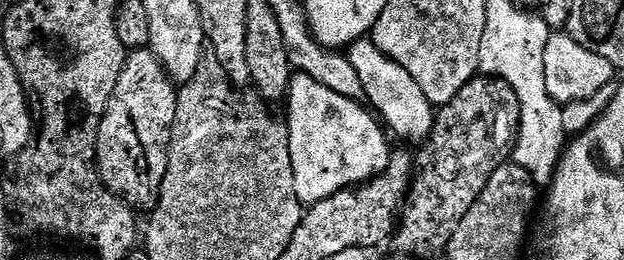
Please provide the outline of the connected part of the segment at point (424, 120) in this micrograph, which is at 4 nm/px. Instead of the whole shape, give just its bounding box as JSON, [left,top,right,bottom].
[349,39,437,142]

